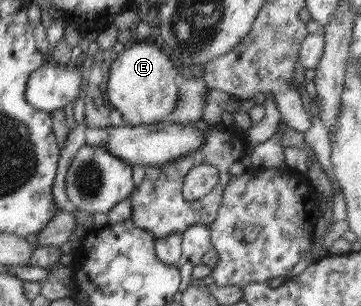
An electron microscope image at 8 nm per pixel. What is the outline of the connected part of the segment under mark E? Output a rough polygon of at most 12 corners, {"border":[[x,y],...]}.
{"border":[[156,44],[124,46],[108,100],[128,124],[166,122],[178,67]]}

